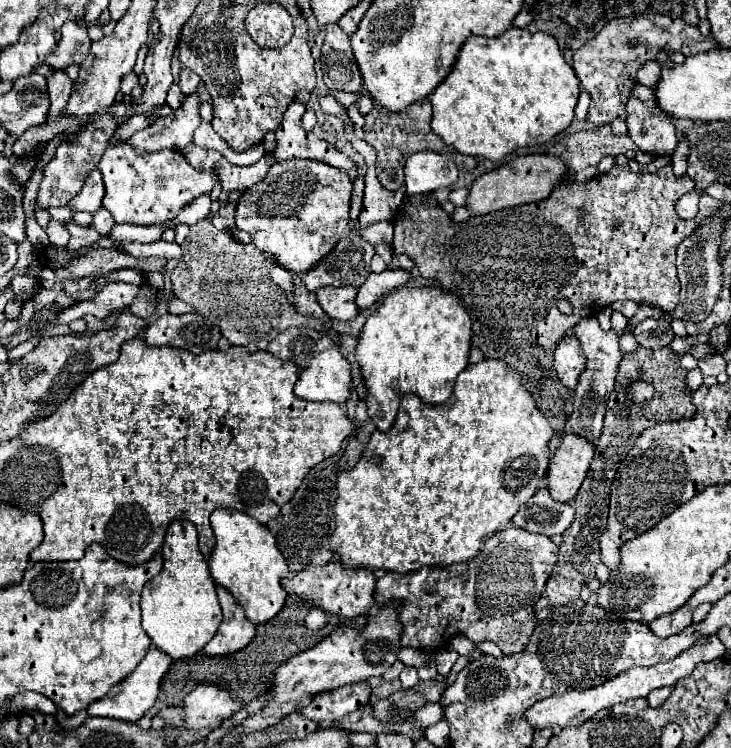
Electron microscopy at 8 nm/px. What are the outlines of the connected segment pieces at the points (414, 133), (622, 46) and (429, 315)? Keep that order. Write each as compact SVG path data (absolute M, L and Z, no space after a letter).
M422 100L422 102L414 102L412 106L408 106L406 110L402 112L388 112L384 110L382 106L376 106L370 110L370 114L366 116L366 124L364 124L364 140L376 150L376 176L378 180L382 182L384 188L388 190L398 190L404 186L404 162L408 156L412 156L414 152L420 152L420 150L438 150L442 154L446 154L448 158L454 160L454 164L460 168L460 170L472 170L476 168L476 160L472 156L464 156L460 152L456 152L454 148L450 146L442 146L438 142L438 146L428 146L434 138L432 138L432 130L430 130L430 118L432 118L432 106L428 100Z
M640 14L636 18L616 18L608 22L572 56L572 68L592 100L588 122L600 126L610 124L614 118L626 118L626 102L632 94L632 88L636 86L636 70L642 64L656 60L660 50L666 54L682 52L684 56L696 56L700 52L708 52L714 46L714 38L704 38L696 26L664 14Z
M396 288L390 292L378 310L366 320L356 344L356 362L366 388L366 410L376 430L388 430L396 418L402 394L416 394L424 404L444 404L458 374L468 366L472 338L472 318L454 292L438 288Z

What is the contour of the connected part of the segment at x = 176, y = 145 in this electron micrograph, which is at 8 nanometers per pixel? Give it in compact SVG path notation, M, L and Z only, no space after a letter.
M186 96L182 108L174 116L158 118L152 126L132 134L128 144L138 154L150 154L158 150L184 150L192 142L192 134L200 124L200 100L198 96Z

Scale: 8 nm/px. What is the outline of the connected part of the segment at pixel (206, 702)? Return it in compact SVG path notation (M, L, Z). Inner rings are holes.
M198 684L184 700L186 726L192 730L214 730L240 708L242 702L232 698L230 692L212 684Z

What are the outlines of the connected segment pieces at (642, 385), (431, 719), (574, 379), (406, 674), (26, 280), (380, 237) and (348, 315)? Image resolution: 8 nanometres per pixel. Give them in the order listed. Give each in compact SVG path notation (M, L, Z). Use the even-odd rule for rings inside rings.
M634 381L628 385L628 399L635 404L642 403L646 400L652 400L654 396L654 387L642 381Z
M432 704L432 706L424 706L424 710L418 710L414 714L414 724L416 726L422 726L422 728L428 728L432 724L436 724L438 720L442 720L442 710L440 710L440 704Z
M568 336L560 340L560 344L554 350L554 370L560 382L566 388L576 388L580 372L586 368L584 354L580 354L580 342L576 342L576 336Z
M404 668L400 674L400 682L402 682L402 690L410 690L418 684L418 670L416 668Z
M16 276L12 280L12 286L10 288L12 288L14 296L18 296L18 300L26 302L40 288L40 280L36 276Z
M374 222L366 228L360 228L360 234L364 234L364 238L370 242L370 244L378 244L378 242L384 242L384 244L392 244L392 222Z
M342 286L342 288L320 288L316 292L318 296L318 302L322 306L322 310L330 316L330 318L336 318L336 320L352 320L358 316L358 306L354 302L356 298L356 290L354 288L348 288L348 286Z

